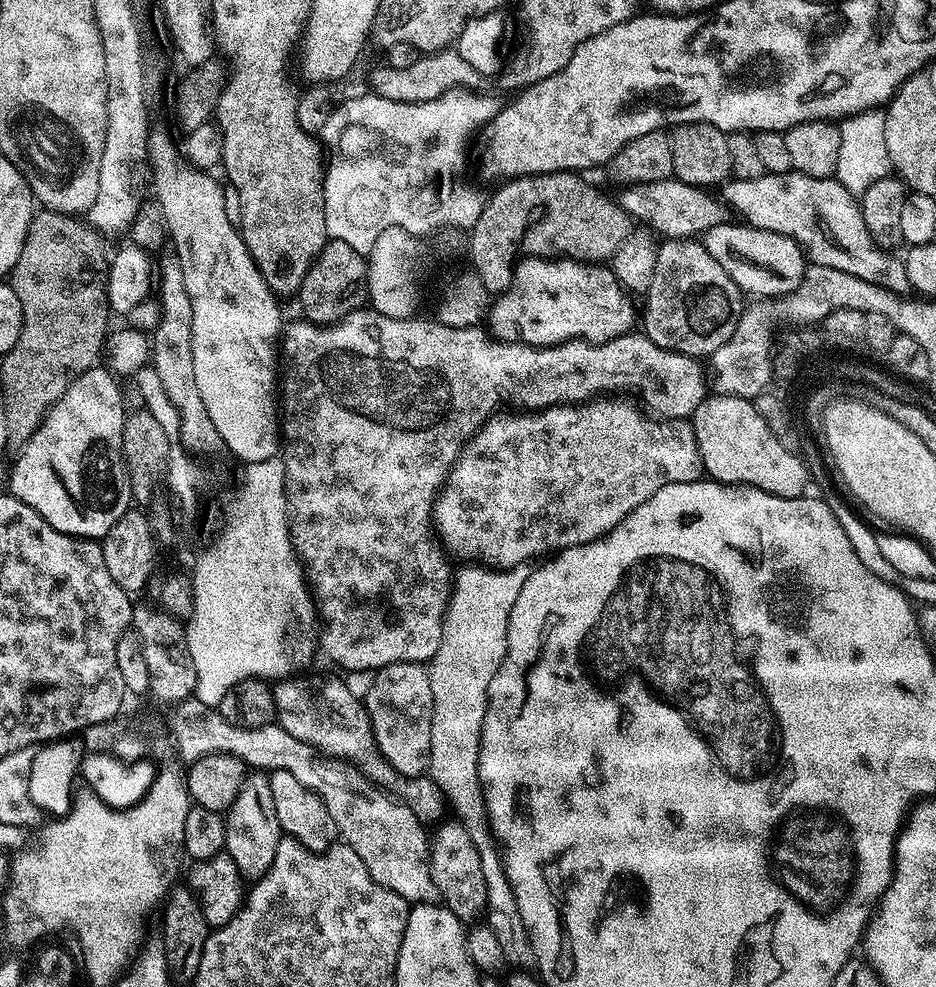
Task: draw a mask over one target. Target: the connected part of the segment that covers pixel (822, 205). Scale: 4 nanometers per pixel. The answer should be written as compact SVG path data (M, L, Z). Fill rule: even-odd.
M795 170L782 174L765 172L763 176L749 180L729 179L723 185L722 191L732 199L733 206L744 215L741 217L753 228L774 230L774 234L789 236L804 249L805 257L812 264L830 266L834 270L854 274L856 278L880 284L884 288L893 290L908 288L903 259L891 251L876 247L876 243L866 230L859 199L852 196L850 190L846 190L846 186L842 186L835 178L810 178Z

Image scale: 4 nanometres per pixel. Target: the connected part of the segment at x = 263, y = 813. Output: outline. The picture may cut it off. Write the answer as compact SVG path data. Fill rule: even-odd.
M253 771L245 779L244 788L238 798L228 807L224 825L224 847L230 858L234 858L241 877L248 882L261 880L274 862L274 854L278 850L278 842L282 835L278 814L274 810L274 793L271 792L268 776L263 771Z

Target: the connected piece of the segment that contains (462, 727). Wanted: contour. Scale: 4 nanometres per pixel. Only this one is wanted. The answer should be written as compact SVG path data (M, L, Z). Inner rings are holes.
M487 566L461 568L464 569L461 572L459 569L455 573L452 581L452 596L448 599L448 609L444 612L442 642L427 665L430 690L434 694L427 775L443 790L451 815L452 812L456 815L453 817L464 825L466 834L470 834L474 846L478 846L478 854L482 858L482 874L486 877L486 906L488 907L486 927L494 930L497 941L502 945L502 954L506 954L508 965L516 970L528 970L535 965L536 955L532 949L526 926L522 926L522 914L518 914L518 902L514 902L514 890L504 873L504 862L498 851L496 838L492 835L492 828L488 824L488 811L484 805L484 787L480 784L478 774L478 754L480 753L482 726L488 709L488 687L504 660L508 645L510 610L514 610L514 602L526 582L529 569L524 566L503 570L493 570Z

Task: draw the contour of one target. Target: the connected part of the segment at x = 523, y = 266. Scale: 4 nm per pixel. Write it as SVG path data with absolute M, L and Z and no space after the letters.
M532 254L515 265L512 285L491 301L486 313L486 328L495 339L519 342L531 348L549 348L565 344L568 340L586 340L590 344L605 344L619 336L627 336L638 324L638 308L632 305L633 297L611 270L600 262L588 263L571 258L543 260Z

